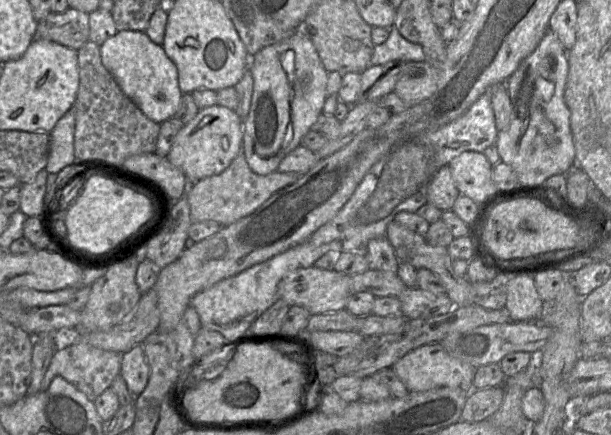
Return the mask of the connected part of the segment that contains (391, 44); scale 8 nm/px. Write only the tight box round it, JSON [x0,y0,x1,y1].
[371,25,426,65]

